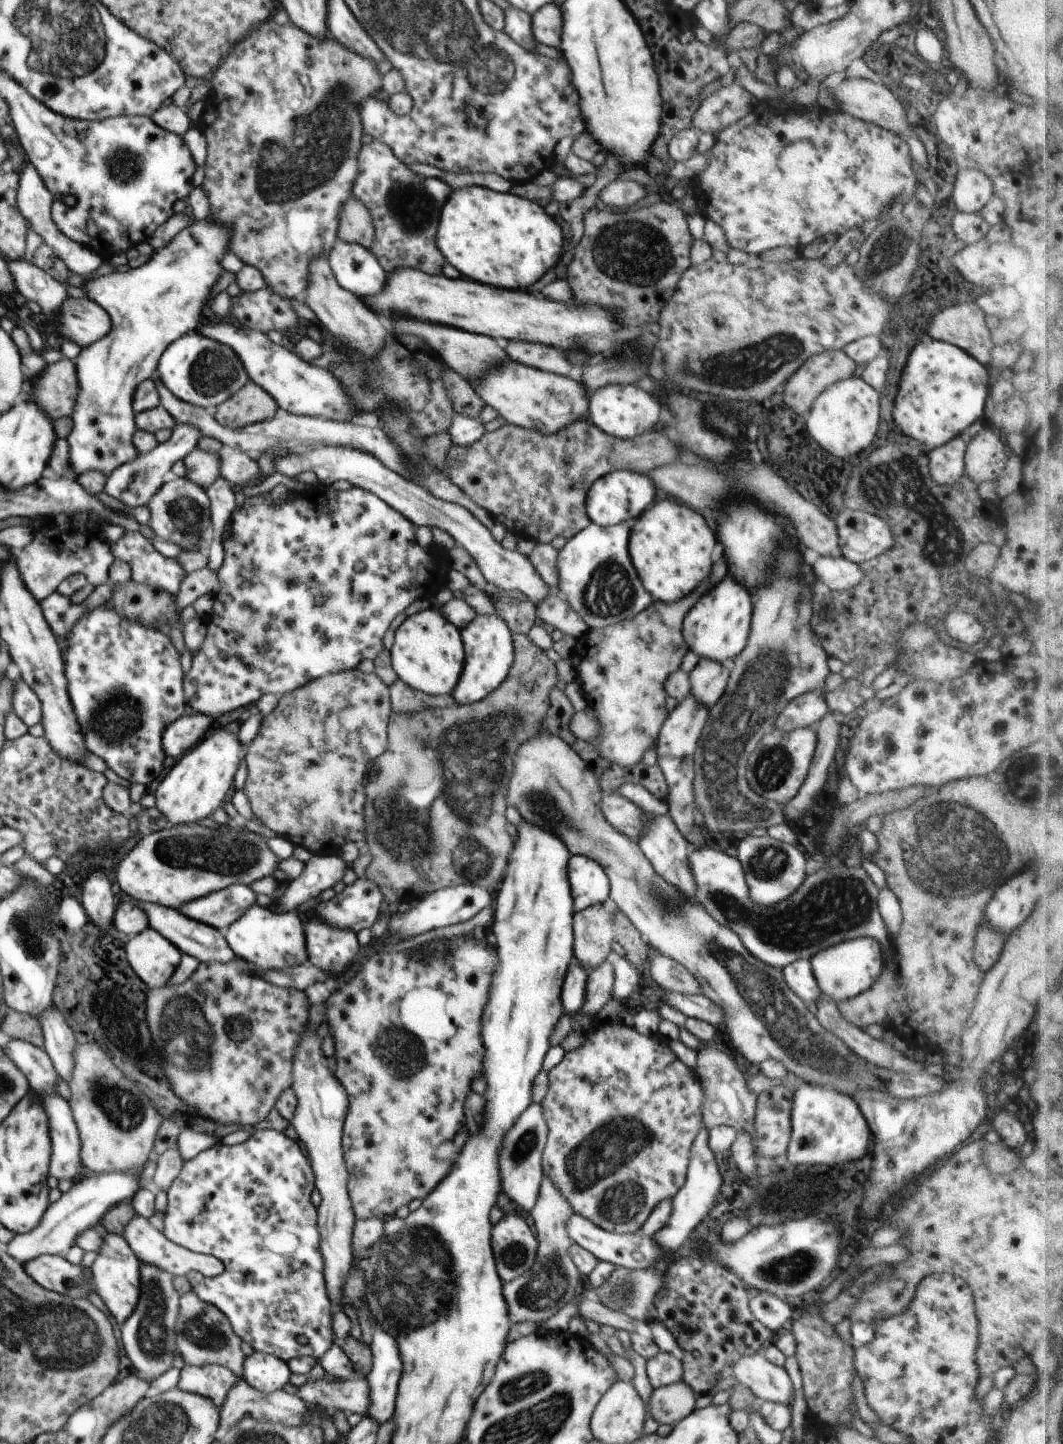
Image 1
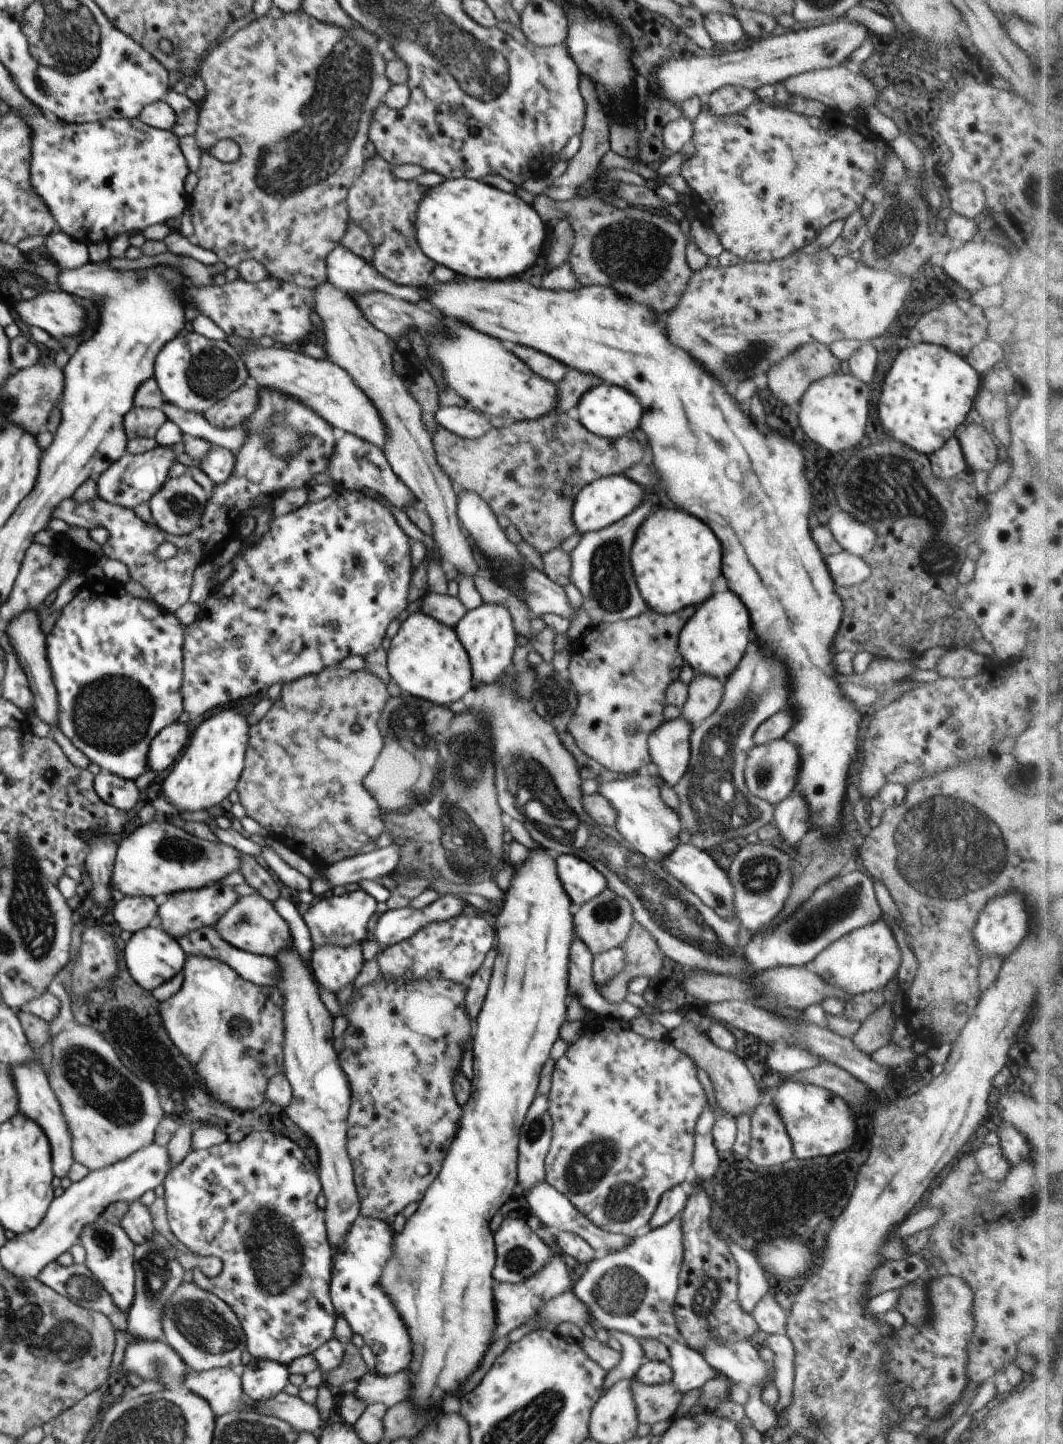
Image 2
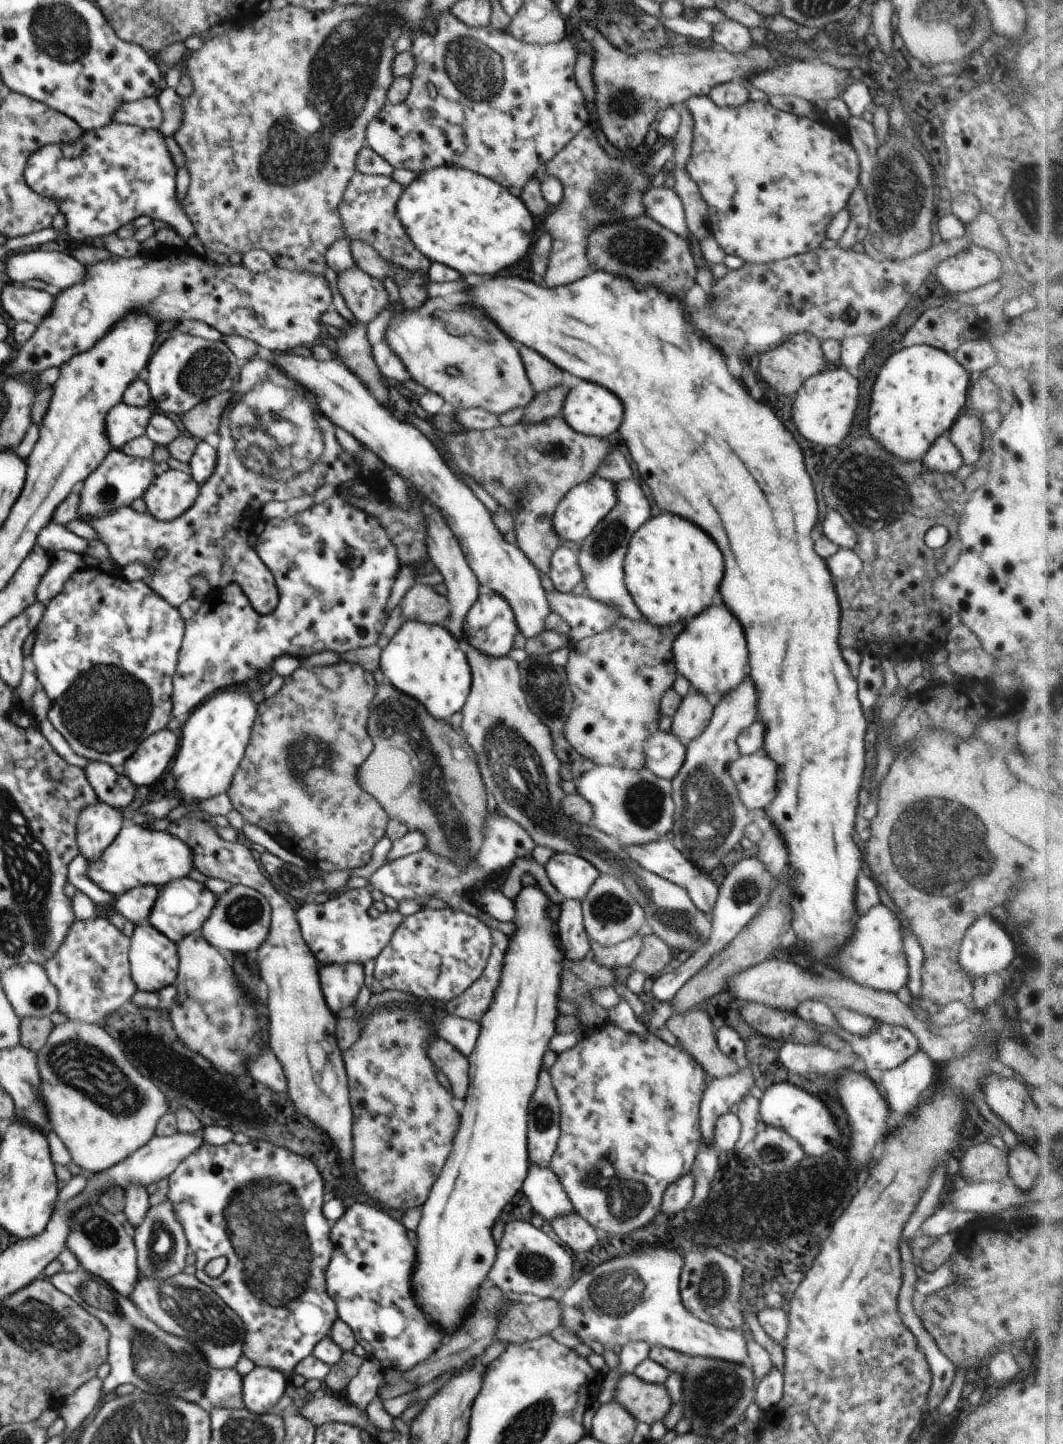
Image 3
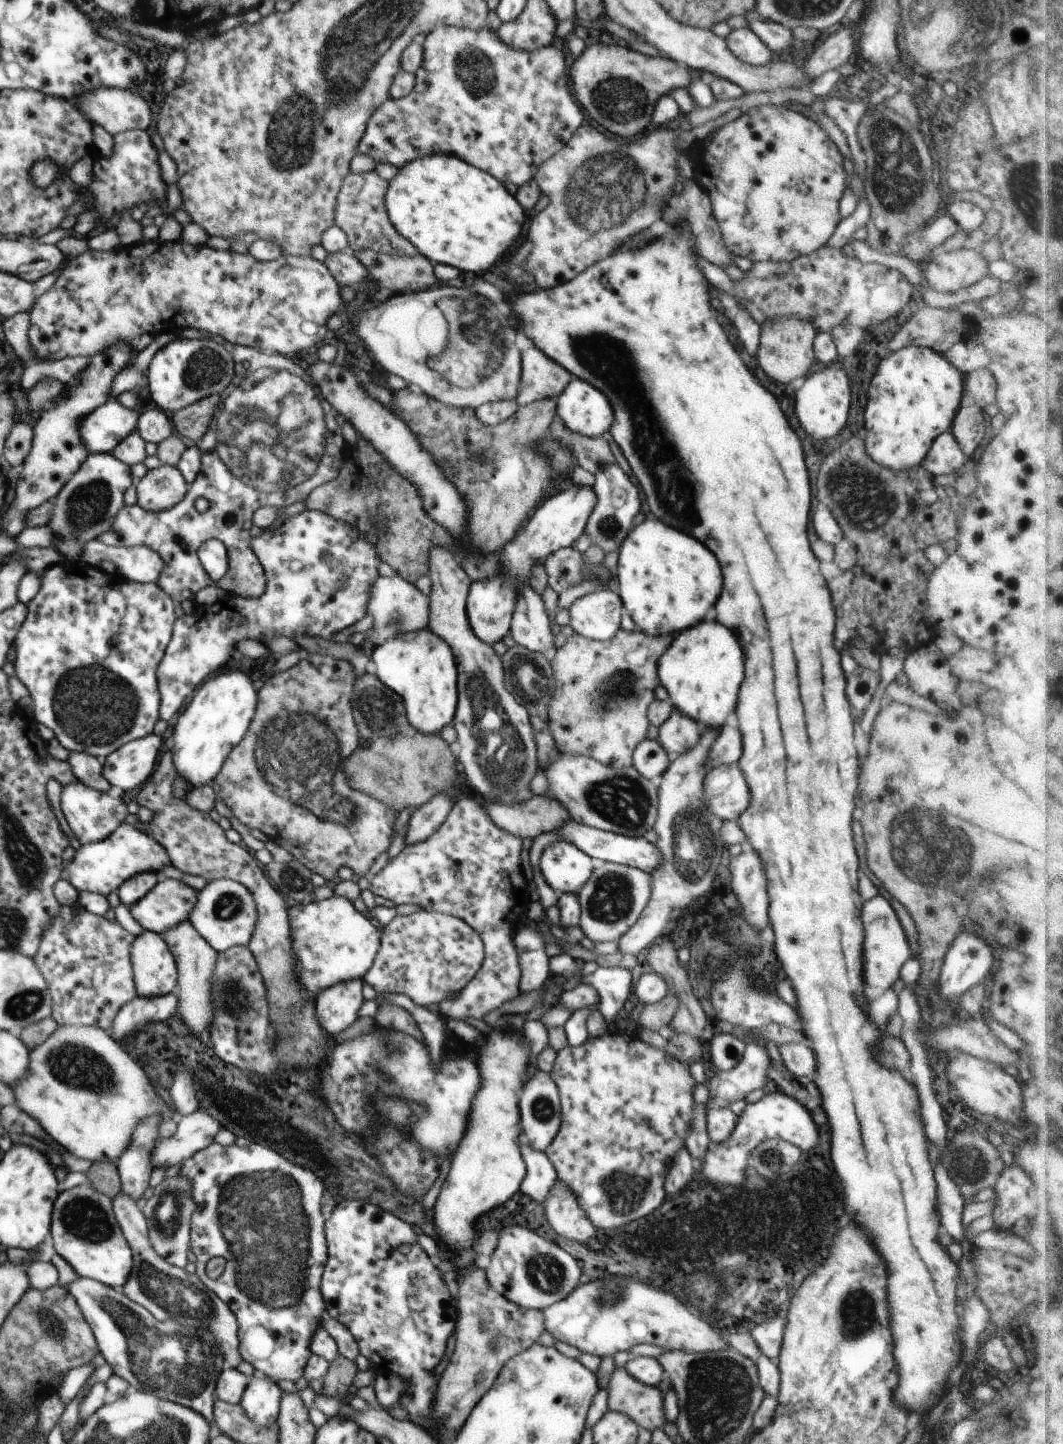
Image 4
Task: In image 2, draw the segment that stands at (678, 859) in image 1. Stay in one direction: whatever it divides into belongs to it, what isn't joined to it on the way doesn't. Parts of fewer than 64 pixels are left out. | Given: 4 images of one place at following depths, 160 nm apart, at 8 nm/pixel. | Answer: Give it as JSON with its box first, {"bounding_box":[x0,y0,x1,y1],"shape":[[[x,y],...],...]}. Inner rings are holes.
{"bounding_box":[598,771,684,864],"shape":[[[641,771],[638,774],[629,774],[628,776],[621,776],[620,778],[617,775],[614,776],[614,779],[610,782],[602,782],[600,783],[600,790],[598,793],[604,795],[604,798],[607,798],[610,801],[610,804],[616,809],[617,812],[617,826],[616,829],[620,831],[620,834],[633,846],[634,849],[637,850],[638,853],[644,854],[646,858],[649,858],[650,861],[657,862],[658,864],[662,863],[663,860],[681,843],[680,839],[678,839],[678,834],[682,830],[684,830],[682,826],[682,820],[679,818],[676,812],[673,812],[666,804],[662,801],[660,797],[660,789],[658,787],[658,781],[660,778],[657,776],[651,776],[648,772]]]}

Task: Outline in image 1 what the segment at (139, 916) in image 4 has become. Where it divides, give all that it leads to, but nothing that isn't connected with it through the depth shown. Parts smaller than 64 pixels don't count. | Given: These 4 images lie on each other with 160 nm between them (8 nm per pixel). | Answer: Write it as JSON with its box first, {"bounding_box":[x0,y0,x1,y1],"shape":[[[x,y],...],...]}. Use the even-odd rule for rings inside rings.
{"bounding_box":[178,883,256,932],"shape":[[[236,883],[188,902],[178,911],[196,922],[207,924],[223,932],[256,904],[256,895],[249,885]]]}

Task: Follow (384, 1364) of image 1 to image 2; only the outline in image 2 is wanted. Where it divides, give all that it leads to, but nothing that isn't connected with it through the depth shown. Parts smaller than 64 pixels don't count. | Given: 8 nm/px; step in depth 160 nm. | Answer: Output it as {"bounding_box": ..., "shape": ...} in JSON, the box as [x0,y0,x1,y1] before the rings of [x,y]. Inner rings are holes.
{"bounding_box":[330,1215,412,1376],"shape":[[[359,1215],[345,1237],[345,1242],[336,1249],[332,1268],[330,1298],[338,1316],[343,1316],[352,1330],[362,1336],[365,1344],[376,1355],[376,1375],[392,1376],[406,1371],[412,1360],[412,1341],[401,1316],[393,1302],[383,1291],[379,1280],[384,1265],[392,1256],[393,1230],[390,1221],[379,1221]]]}

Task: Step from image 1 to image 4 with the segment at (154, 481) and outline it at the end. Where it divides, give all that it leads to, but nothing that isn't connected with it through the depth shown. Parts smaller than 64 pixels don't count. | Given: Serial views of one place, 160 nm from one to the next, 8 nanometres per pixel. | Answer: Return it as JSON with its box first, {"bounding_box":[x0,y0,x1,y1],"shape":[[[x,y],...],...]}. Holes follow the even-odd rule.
{"bounding_box":[48,453,136,560],"shape":[[[98,453],[87,456],[87,460],[80,467],[78,472],[75,472],[69,481],[64,485],[64,488],[54,498],[54,508],[51,516],[51,521],[48,525],[59,536],[59,541],[54,546],[62,554],[67,556],[67,560],[80,560],[81,552],[85,542],[96,539],[96,537],[108,530],[112,530],[111,526],[117,512],[124,506],[124,492],[135,485],[136,478],[130,473],[131,466],[116,458],[112,453]]]}

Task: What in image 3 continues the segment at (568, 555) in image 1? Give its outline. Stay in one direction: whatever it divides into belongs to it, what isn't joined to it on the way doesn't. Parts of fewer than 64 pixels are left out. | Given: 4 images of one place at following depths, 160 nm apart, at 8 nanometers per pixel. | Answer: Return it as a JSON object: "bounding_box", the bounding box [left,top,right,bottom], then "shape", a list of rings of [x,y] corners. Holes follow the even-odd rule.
{"bounding_box":[579,479,650,620],"shape":[[[626,479],[617,483],[617,503],[610,513],[596,525],[596,528],[579,544],[579,565],[586,583],[588,596],[614,607],[622,617],[640,620],[643,614],[633,601],[624,580],[623,562],[632,535],[650,516],[650,502],[638,482]]]}

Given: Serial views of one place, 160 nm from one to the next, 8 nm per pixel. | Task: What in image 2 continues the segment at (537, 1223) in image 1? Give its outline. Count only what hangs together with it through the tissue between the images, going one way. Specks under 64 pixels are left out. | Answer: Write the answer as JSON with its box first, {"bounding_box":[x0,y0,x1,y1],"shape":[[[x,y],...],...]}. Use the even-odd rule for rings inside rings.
{"bounding_box":[493,1252,574,1338],"shape":[[[552,1252],[551,1259],[536,1274],[519,1283],[498,1283],[493,1285],[496,1305],[496,1338],[508,1336],[512,1330],[530,1322],[541,1311],[548,1301],[555,1299],[558,1295],[572,1290],[574,1284],[570,1279],[568,1266],[564,1258]]]}

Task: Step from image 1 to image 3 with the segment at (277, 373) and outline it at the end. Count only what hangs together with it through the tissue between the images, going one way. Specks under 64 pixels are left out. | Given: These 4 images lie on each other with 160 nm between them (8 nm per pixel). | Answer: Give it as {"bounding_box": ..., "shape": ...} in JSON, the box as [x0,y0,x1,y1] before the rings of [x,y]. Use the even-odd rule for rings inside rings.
{"bounding_box":[274,353,552,638],"shape":[[[283,353],[274,364],[298,384],[314,394],[324,416],[336,427],[349,432],[365,447],[375,452],[408,485],[424,493],[437,506],[444,520],[456,535],[468,564],[478,577],[481,589],[498,593],[512,607],[517,627],[526,638],[538,636],[544,627],[545,618],[552,611],[547,592],[540,583],[539,570],[515,543],[509,543],[493,521],[489,508],[456,476],[447,465],[435,444],[410,422],[403,422],[381,405],[364,383],[335,357],[325,361],[313,356],[305,358]]]}

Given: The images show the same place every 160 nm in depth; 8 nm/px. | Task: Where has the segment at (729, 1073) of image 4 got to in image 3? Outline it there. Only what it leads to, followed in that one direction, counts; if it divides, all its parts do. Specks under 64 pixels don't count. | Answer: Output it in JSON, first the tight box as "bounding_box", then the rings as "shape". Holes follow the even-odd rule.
{"bounding_box":[699,1062,754,1144],"shape":[[[746,1062],[736,1074],[714,1079],[705,1088],[699,1106],[699,1127],[702,1140],[713,1144],[714,1127],[720,1116],[730,1112],[734,1104],[748,1096],[754,1085],[753,1072]]]}

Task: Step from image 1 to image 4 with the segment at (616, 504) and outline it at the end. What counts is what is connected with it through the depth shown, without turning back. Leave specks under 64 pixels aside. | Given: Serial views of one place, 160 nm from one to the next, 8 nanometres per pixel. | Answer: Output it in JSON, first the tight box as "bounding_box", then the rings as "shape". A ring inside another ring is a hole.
{"bounding_box":[467,483,597,645],"shape":[[[570,483],[546,498],[540,506],[533,512],[530,520],[526,522],[524,528],[503,548],[498,554],[498,560],[503,566],[499,575],[488,577],[484,581],[475,581],[470,585],[467,596],[467,615],[473,633],[486,644],[492,645],[502,641],[504,636],[509,635],[511,620],[514,614],[517,592],[523,587],[529,578],[529,572],[536,563],[542,563],[548,558],[549,554],[556,552],[564,547],[572,547],[577,538],[585,533],[585,528],[590,514],[595,509],[597,496],[592,487],[586,485],[576,485]]]}

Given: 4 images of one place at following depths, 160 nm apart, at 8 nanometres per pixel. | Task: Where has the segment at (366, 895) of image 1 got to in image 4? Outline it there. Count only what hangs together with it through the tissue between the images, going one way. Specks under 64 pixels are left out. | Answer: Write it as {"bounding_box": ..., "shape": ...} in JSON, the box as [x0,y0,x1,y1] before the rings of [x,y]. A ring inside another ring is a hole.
{"bounding_box":[287,895,382,998],"shape":[[[339,895],[322,901],[312,899],[287,911],[297,977],[314,998],[333,984],[348,979],[363,979],[374,962],[382,938],[382,931],[372,923],[371,916],[362,914],[350,899]]]}

